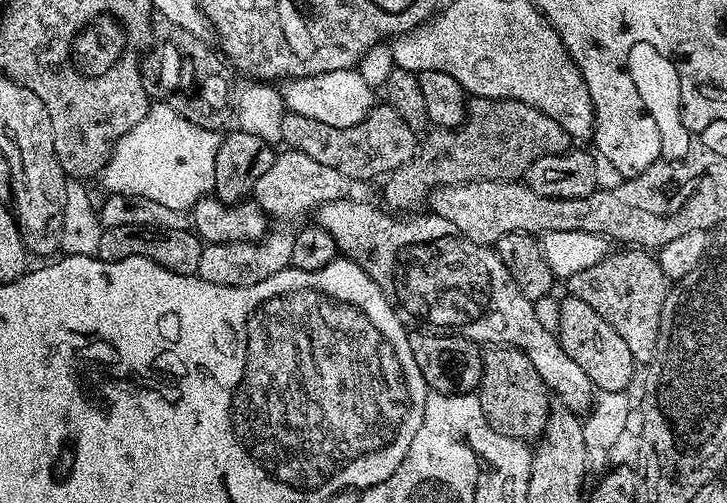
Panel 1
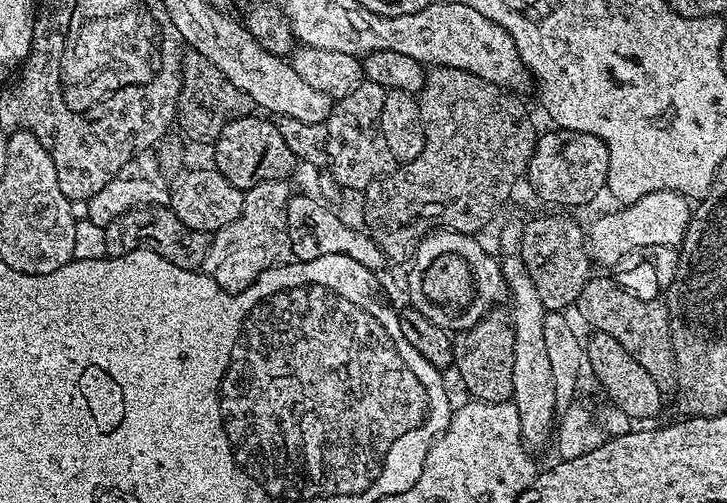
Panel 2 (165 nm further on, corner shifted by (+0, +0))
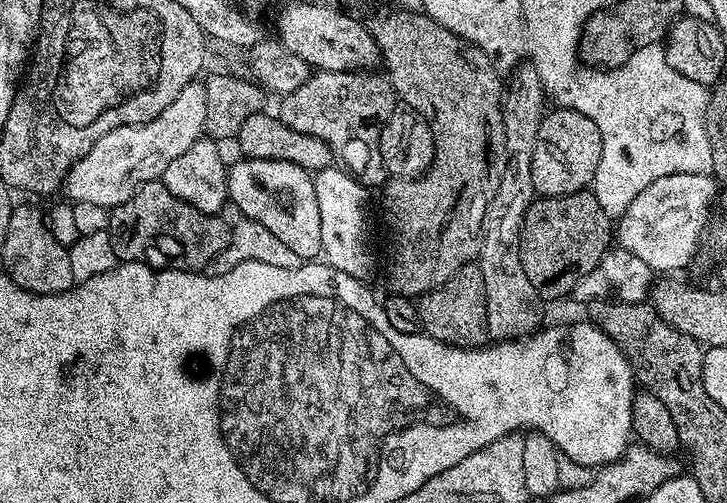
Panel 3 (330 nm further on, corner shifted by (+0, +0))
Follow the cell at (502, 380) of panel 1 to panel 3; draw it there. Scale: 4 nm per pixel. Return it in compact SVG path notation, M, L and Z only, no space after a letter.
M473 262L462 266L448 281L442 282L436 289L430 290L427 295L420 296L416 309L423 335L433 336L438 342L452 344L456 348L478 348L489 339L486 282L482 282L482 270L479 263Z

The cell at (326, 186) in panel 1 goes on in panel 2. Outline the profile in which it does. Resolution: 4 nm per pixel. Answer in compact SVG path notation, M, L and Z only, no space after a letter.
M271 180L247 189L242 214L212 236L202 271L224 292L238 294L266 270L278 268L293 259L287 236L287 204L294 195L290 185L288 180Z

